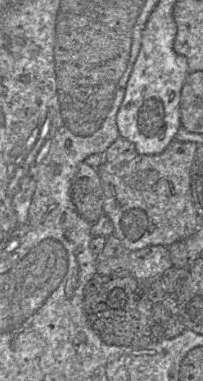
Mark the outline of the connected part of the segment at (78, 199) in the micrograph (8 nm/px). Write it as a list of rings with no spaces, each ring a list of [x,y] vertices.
[[[82,163],[71,185],[71,198],[78,214],[94,223],[104,215],[103,184],[98,168]]]

